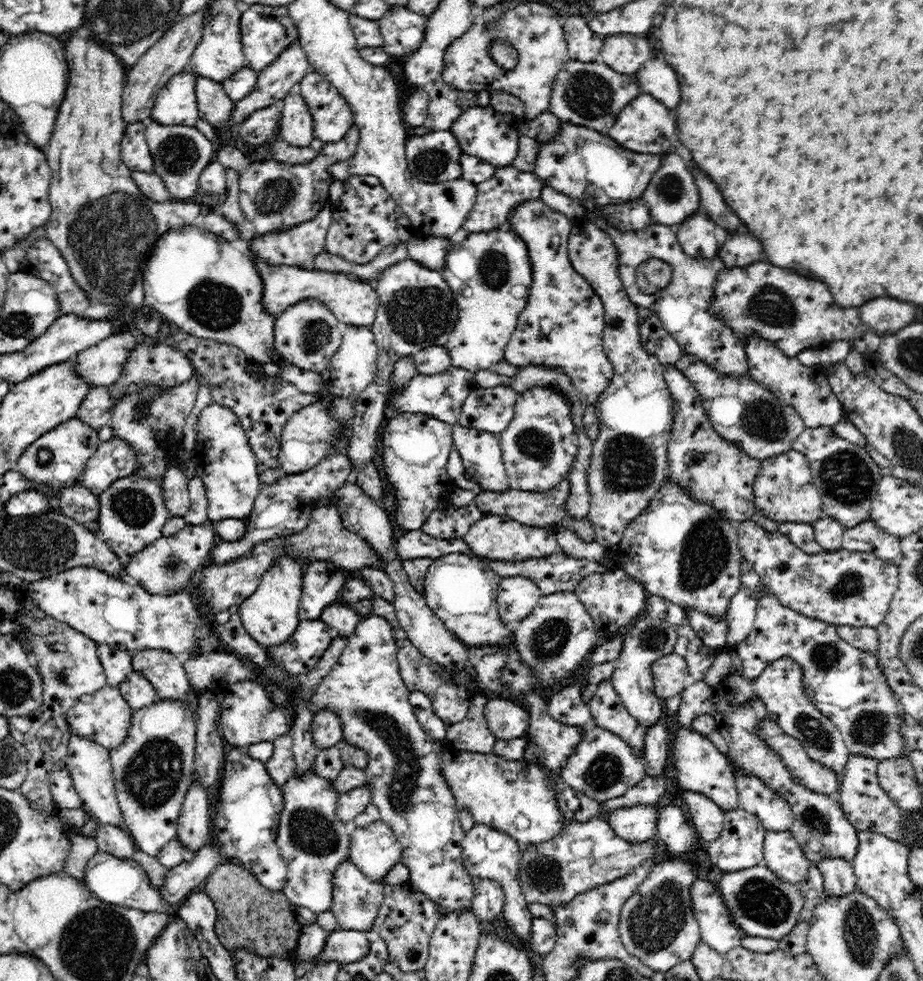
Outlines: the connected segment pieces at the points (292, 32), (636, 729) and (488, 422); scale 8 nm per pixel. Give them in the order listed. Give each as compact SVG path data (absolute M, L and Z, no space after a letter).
M251 4L242 13L242 41L245 66L259 72L274 63L288 46L298 41L298 33L286 6Z
M611 679L594 687L592 698L587 705L598 726L620 736L632 747L633 754L642 756L647 731L622 704Z
M508 385L478 386L463 402L459 423L483 434L498 436L513 419L518 395Z

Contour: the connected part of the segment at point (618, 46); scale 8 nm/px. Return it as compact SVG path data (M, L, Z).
M614 34L604 38L599 61L606 63L616 72L634 75L656 52L648 40L634 34Z

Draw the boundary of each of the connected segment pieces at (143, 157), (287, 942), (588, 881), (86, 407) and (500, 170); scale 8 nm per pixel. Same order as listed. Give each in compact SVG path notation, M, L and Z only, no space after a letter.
M134 122L125 126L121 140L121 159L132 171L154 172L154 159L147 143L147 122Z
M229 861L215 866L202 885L219 911L215 932L229 951L244 950L278 959L290 959L295 954L302 925L297 922L294 906L282 891L267 888L246 868Z
M662 774L660 778L646 776L636 787L626 792L624 796L604 802L600 810L598 810L598 814L592 816L588 821L566 821L564 826L561 826L561 830L556 837L538 845L524 847L517 869L517 879L526 902L545 904L548 907L552 907L552 909L562 907L563 904L570 903L576 895L582 895L586 891L591 891L592 888L608 884L620 877L625 877L638 864L641 864L645 858L655 856L656 860L660 860L665 857L663 845L657 841L657 838L640 844L628 843L616 835L610 824L612 812L619 811L620 808L632 808L632 806L638 806L638 804L659 806L661 797L668 789L668 781L670 779L666 774Z
M91 387L76 414L78 419L97 431L103 427L111 427L112 422L114 400L108 398L105 388Z
M512 164L497 167L488 180L477 184L476 202L470 214L467 215L462 228L470 233L488 232L500 228L506 229L509 226L509 214L516 206L519 207L519 204L522 204L524 201L540 198L543 188L544 183L541 182L538 175L534 172L522 172L514 168Z

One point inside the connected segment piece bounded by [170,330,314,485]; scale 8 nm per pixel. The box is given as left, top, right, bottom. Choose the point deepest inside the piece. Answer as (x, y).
(262, 404)

